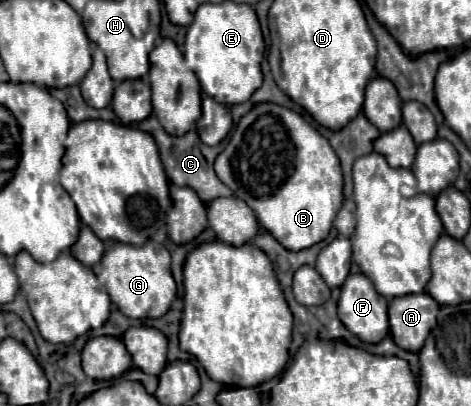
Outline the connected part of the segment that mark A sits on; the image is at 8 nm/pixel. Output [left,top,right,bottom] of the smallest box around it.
[389,294,439,352]

